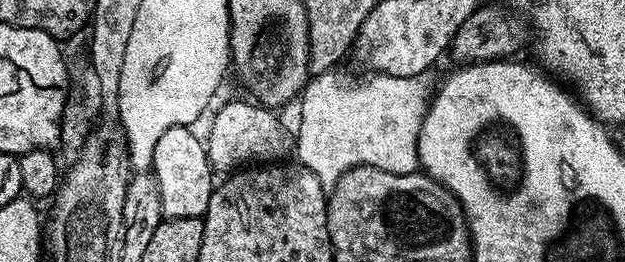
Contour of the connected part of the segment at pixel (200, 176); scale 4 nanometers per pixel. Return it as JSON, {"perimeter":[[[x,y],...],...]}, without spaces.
{"perimeter":[[[174,126],[158,138],[158,146],[154,146],[154,158],[152,159],[151,173],[158,182],[158,194],[162,202],[164,216],[168,218],[194,218],[203,217],[205,210],[210,206],[210,194],[214,187],[214,169],[208,160],[208,149],[205,141],[200,140],[192,133],[191,127],[183,128]]]}

